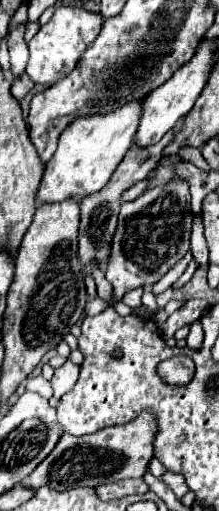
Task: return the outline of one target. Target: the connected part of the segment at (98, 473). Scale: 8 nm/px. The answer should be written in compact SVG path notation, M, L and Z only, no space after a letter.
M142 411L138 419L126 425L104 427L92 435L74 437L64 433L54 451L22 481L26 487L48 485L56 491L68 491L72 487L98 487L128 477L144 477L148 463L154 457L154 435L156 435L156 413Z

